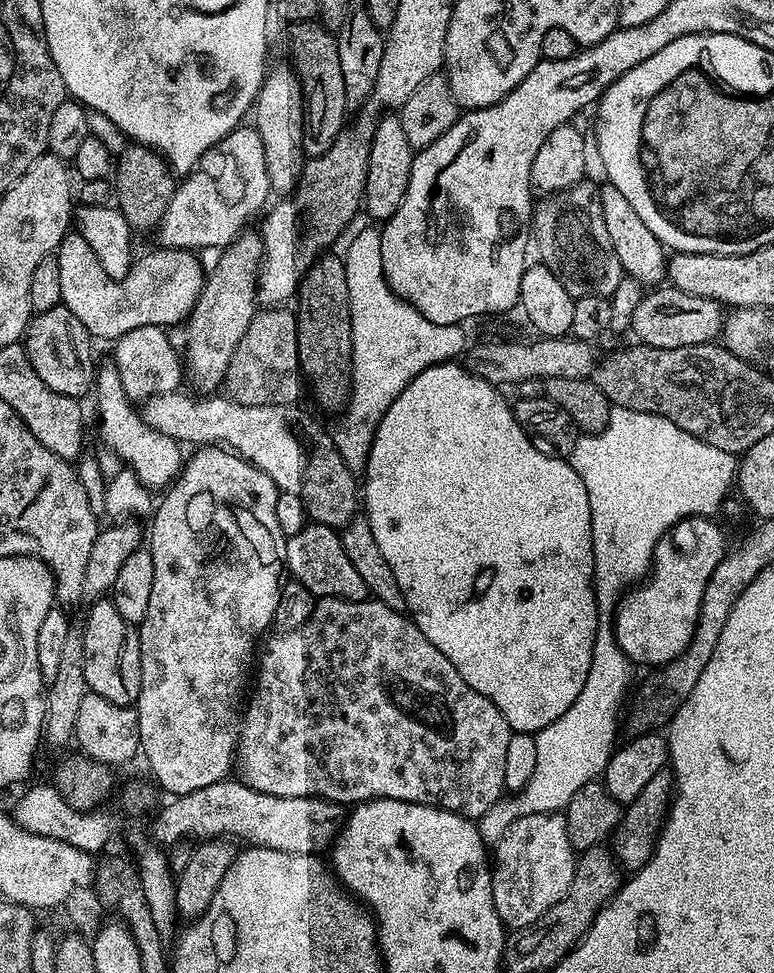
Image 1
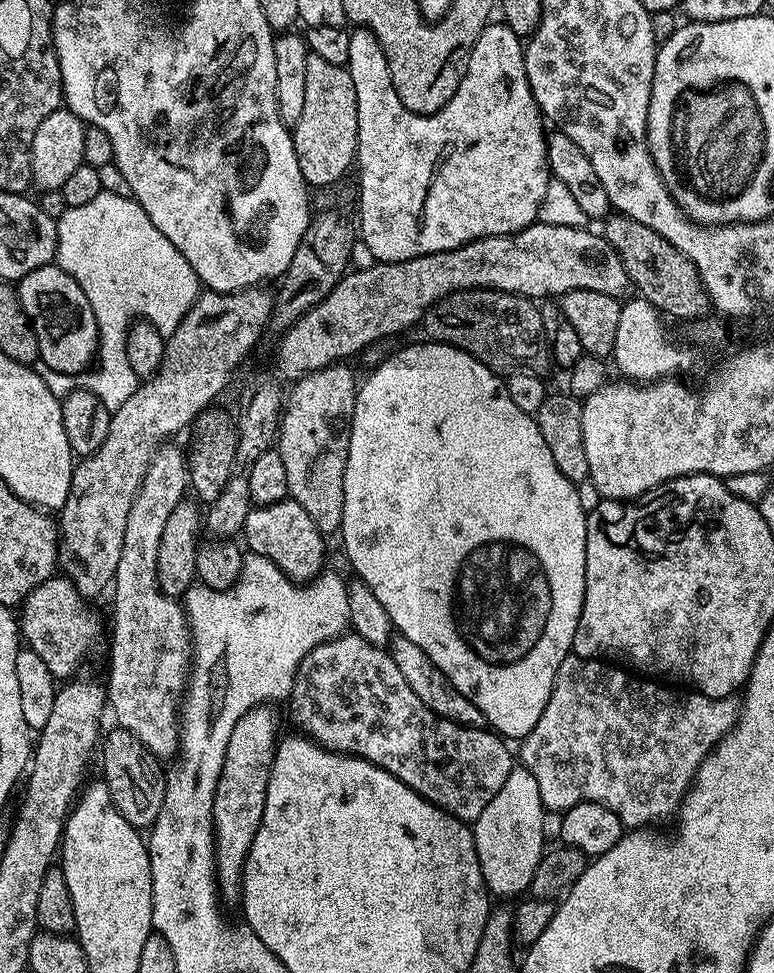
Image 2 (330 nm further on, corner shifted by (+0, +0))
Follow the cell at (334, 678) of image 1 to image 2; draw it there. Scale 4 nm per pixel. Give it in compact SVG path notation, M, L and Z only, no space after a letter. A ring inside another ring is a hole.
M355 634L335 636L332 640L314 646L314 650L310 650L310 654L306 654L306 658L302 658L302 662L296 671L296 681L292 687L291 704L292 720L300 727L297 729L309 740L315 740L317 744L320 744L323 748L329 748L331 752L342 752L345 756L360 756L364 760L376 764L382 770L394 774L394 778L398 778L403 784L413 788L418 795L426 798L431 804L438 805L443 812L448 812L451 816L457 816L465 822L475 822L482 814L482 810L486 810L486 806L490 806L490 798L494 798L494 794L498 794L498 790L502 790L502 782L506 782L506 778L512 773L514 767L513 749L511 752L504 745L507 743L495 731L489 730L487 727L466 728L463 724L455 724L449 720L443 720L441 716L436 716L424 705L422 698L418 698L418 694L414 694L414 690L410 690L406 678L402 678L398 666L394 666L394 658L384 648L374 646L370 642L366 642L366 638Z

